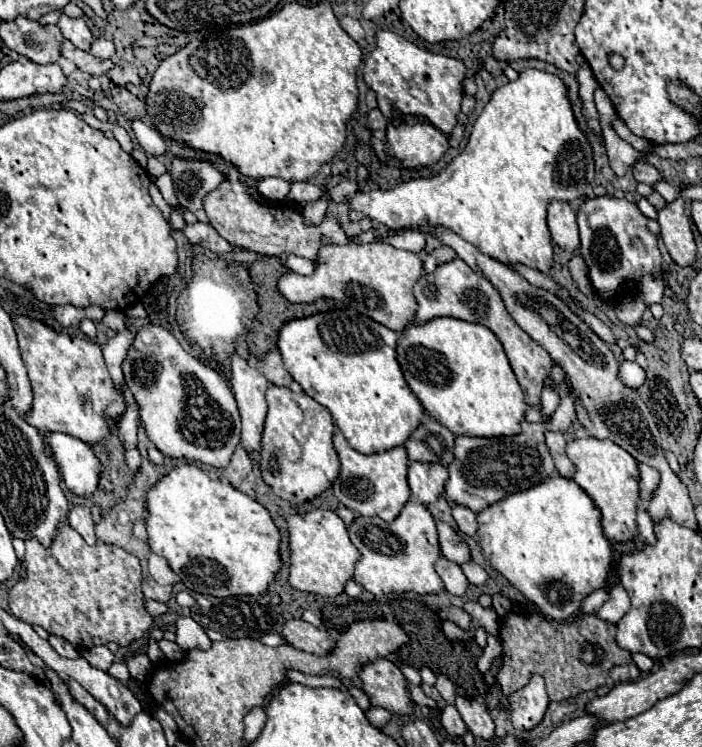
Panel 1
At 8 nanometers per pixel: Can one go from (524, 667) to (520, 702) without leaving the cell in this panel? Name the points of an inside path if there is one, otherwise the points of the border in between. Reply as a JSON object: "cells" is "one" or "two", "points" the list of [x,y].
{"cells":"two","points":[[507,697],[529,683],[530,678],[534,674],[539,674],[545,680],[550,702]]}

